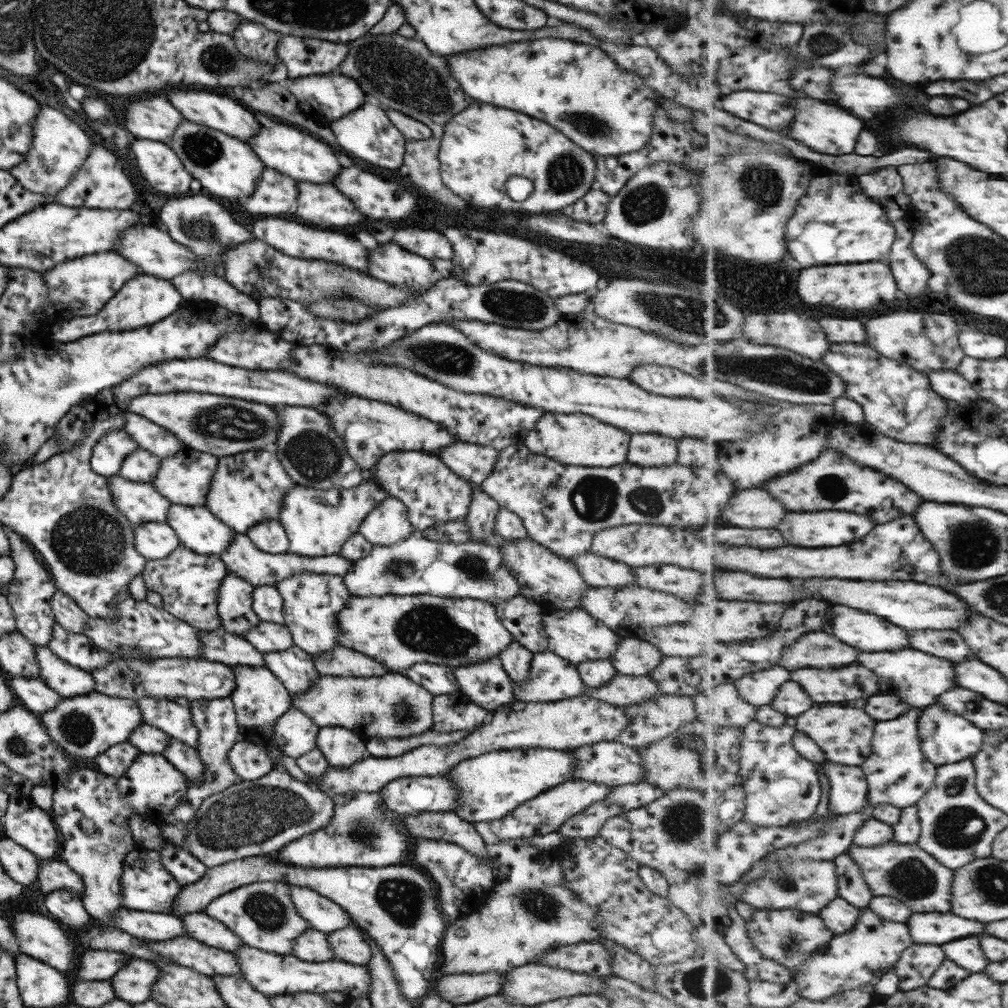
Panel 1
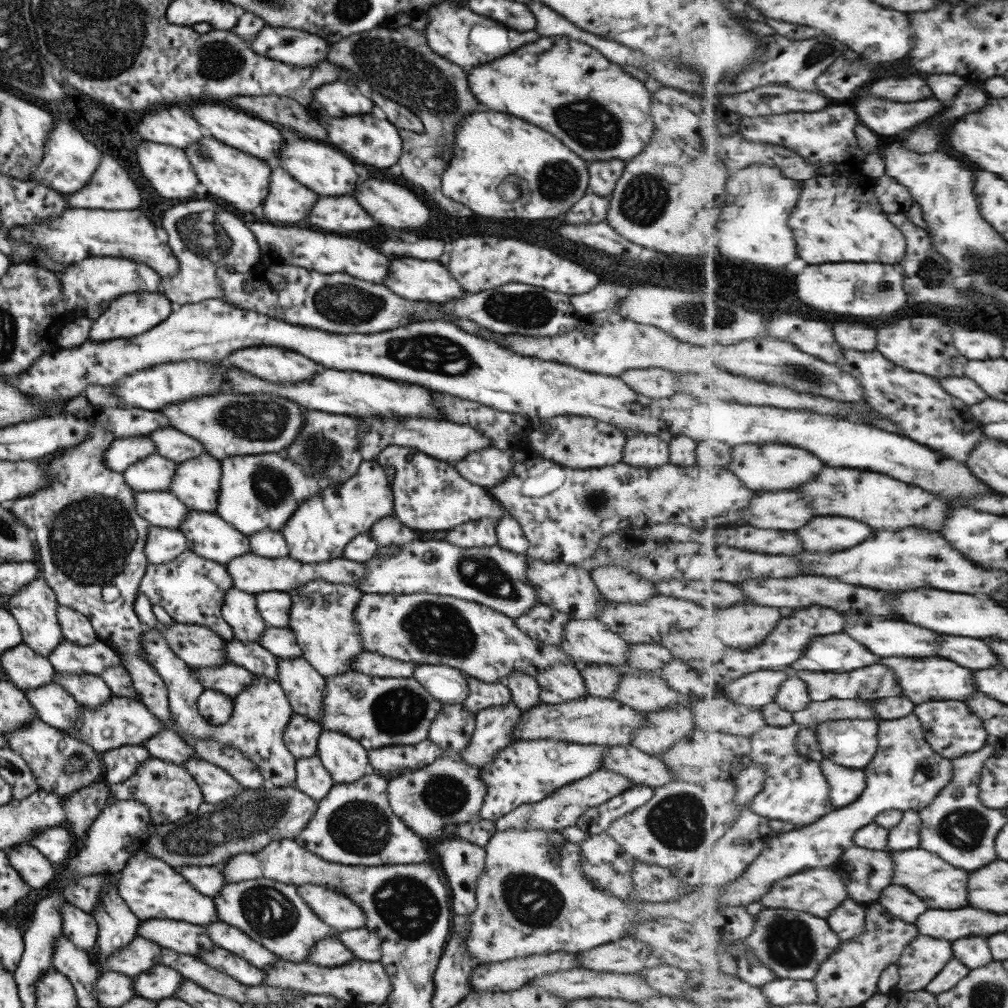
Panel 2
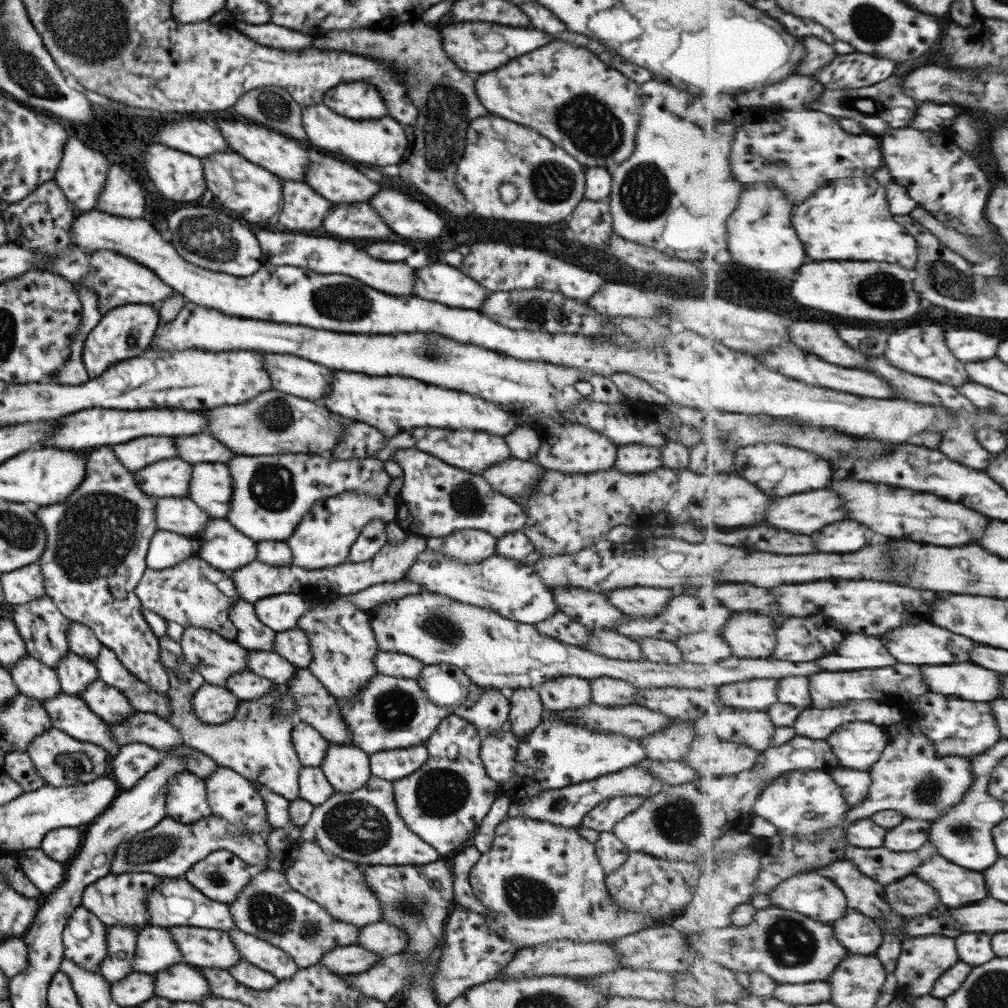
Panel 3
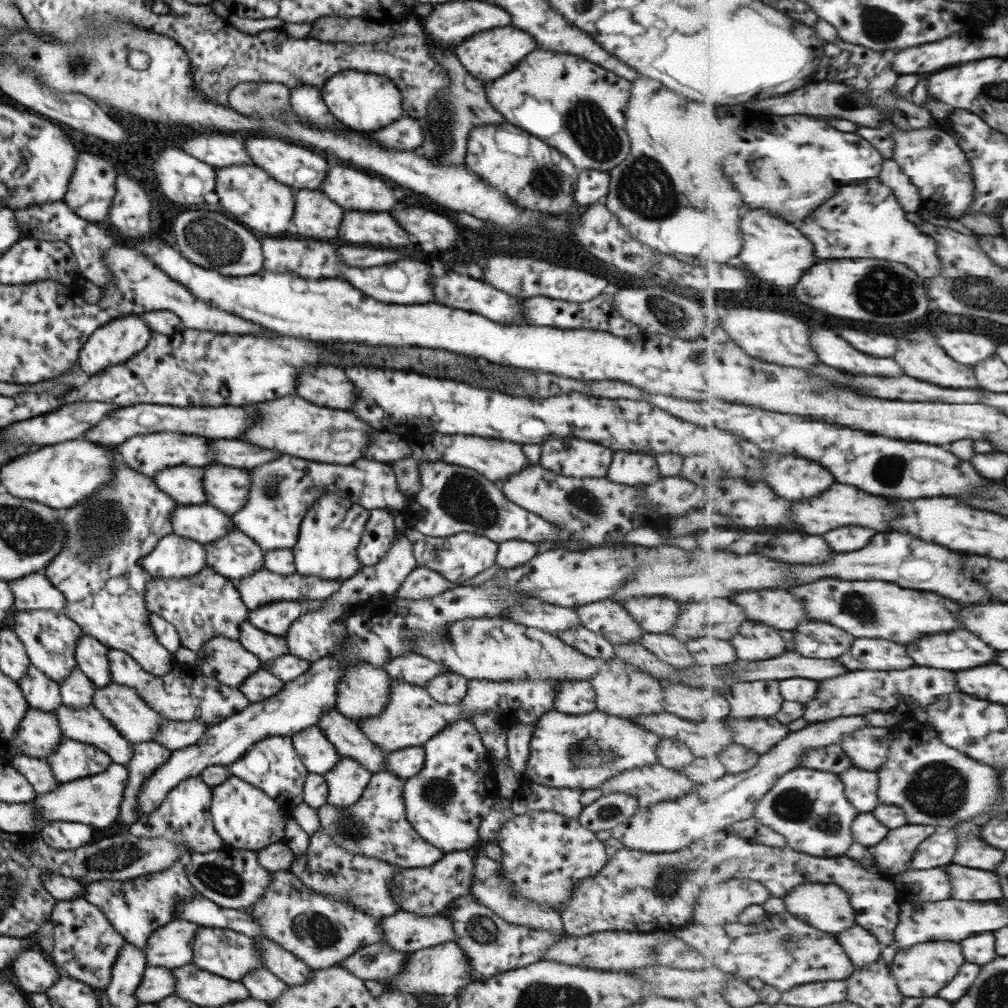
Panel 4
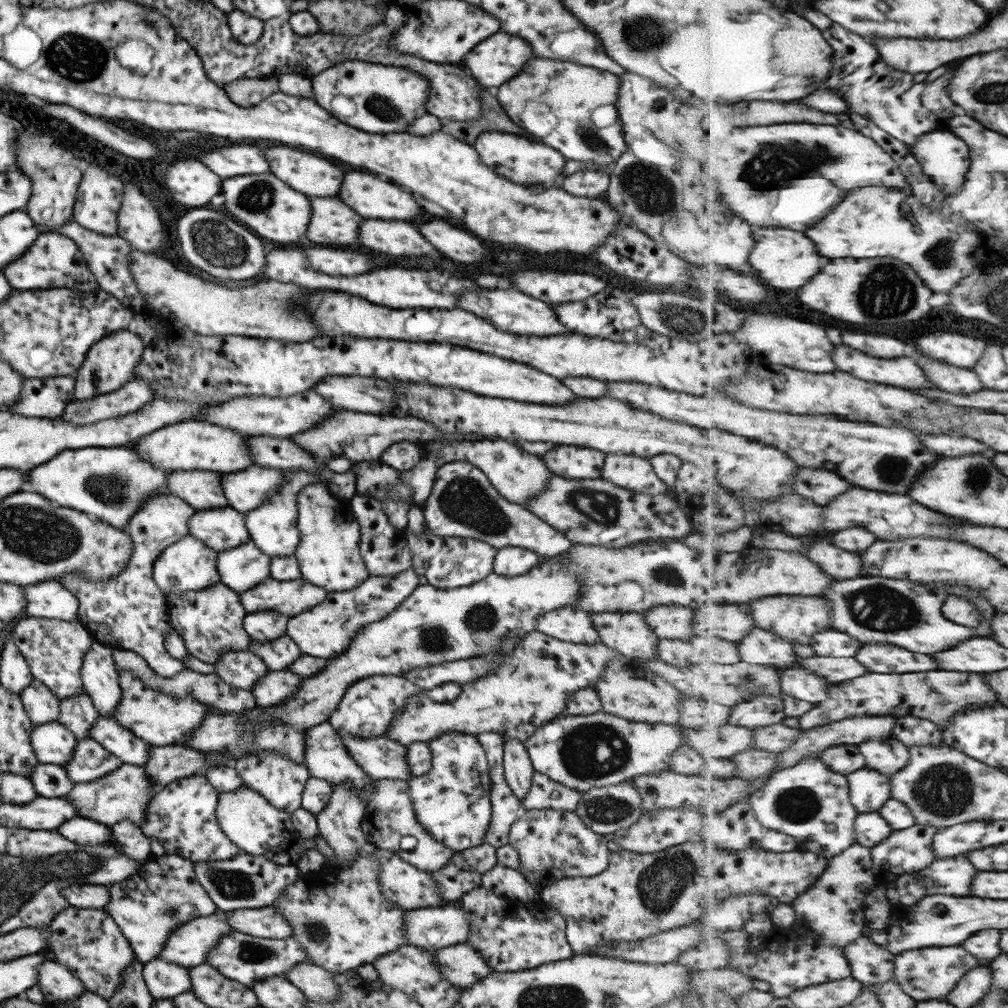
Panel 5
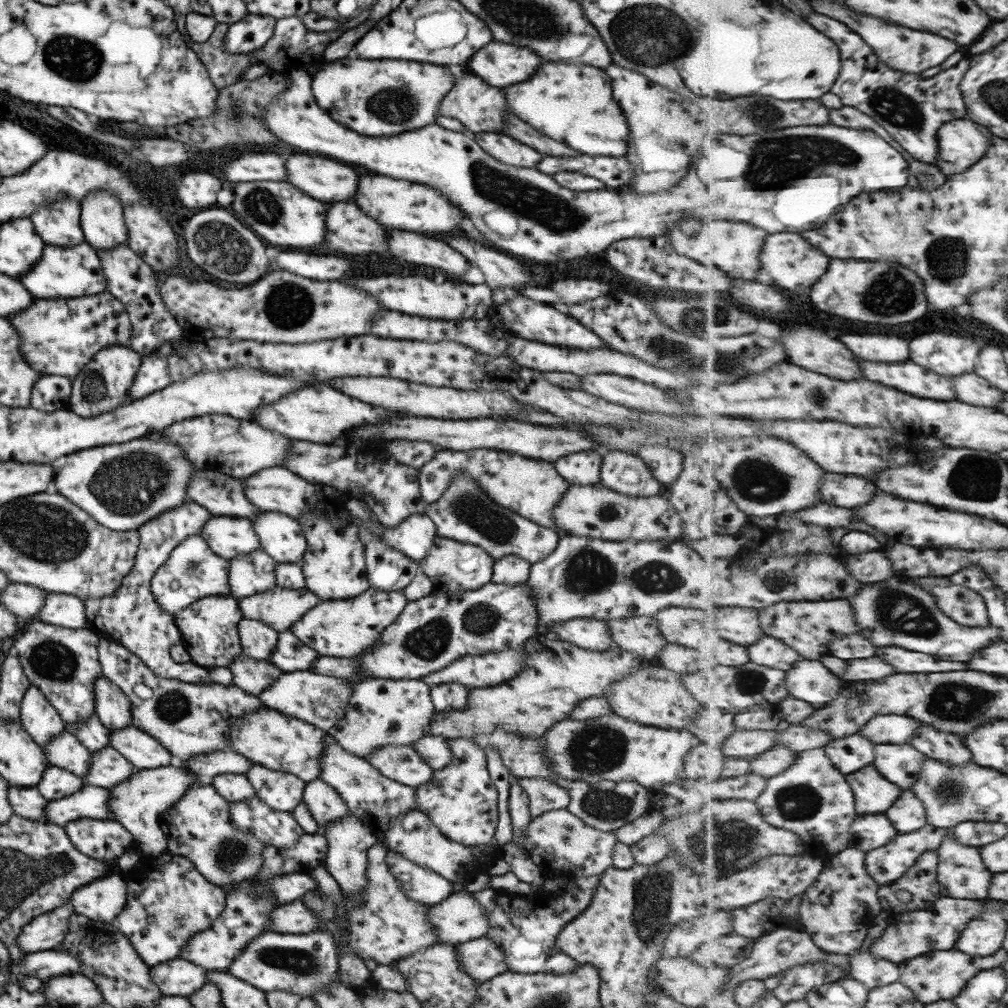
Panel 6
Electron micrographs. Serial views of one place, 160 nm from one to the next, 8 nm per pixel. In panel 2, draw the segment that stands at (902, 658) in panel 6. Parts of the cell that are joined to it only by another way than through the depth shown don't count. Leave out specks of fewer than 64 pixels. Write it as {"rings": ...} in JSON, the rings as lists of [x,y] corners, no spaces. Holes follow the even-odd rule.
{"rings":[[[847,634],[817,636],[805,656],[793,664],[793,670],[813,670],[813,672],[851,672],[879,664],[879,656],[863,648],[861,642]]]}

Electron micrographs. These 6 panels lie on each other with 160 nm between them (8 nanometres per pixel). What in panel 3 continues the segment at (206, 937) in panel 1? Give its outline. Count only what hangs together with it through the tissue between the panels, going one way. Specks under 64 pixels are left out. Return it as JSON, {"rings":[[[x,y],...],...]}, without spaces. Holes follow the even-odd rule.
{"rings":[[[237,928],[226,933],[241,959],[269,972],[278,981],[291,978],[299,969],[286,952],[272,944],[267,944],[264,940],[259,940],[256,936],[241,932]]]}

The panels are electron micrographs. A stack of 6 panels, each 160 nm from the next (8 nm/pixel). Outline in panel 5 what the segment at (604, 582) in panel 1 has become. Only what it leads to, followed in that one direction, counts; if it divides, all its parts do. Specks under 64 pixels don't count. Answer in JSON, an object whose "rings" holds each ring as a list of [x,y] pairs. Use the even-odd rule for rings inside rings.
{"rings":[[[679,605],[652,606],[642,613],[644,621],[658,639],[687,641],[692,636],[693,611]]]}

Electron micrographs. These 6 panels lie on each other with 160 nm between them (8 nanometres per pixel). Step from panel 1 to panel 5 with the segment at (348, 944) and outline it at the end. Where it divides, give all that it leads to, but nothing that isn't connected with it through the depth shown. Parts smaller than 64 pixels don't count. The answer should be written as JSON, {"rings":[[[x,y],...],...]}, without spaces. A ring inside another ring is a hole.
{"rings":[[[459,902],[405,911],[403,936],[407,945],[436,951],[465,943],[469,925]]]}

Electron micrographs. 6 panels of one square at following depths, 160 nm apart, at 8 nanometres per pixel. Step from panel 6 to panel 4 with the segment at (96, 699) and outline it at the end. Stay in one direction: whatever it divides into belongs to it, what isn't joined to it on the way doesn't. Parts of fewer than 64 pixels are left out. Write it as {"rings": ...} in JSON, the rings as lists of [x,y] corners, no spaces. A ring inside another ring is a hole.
{"rings":[[[81,635],[74,648],[74,659],[79,670],[89,678],[95,688],[107,686],[110,674],[107,660],[109,648],[92,636]]]}

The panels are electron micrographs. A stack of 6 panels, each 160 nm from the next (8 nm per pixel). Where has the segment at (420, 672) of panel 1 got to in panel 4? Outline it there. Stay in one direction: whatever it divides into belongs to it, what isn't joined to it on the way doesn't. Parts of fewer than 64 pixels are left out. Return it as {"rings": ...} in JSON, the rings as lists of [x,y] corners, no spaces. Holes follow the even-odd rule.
{"rings":[[[445,671],[428,680],[424,689],[438,703],[457,704],[466,695],[467,681],[461,675]]]}

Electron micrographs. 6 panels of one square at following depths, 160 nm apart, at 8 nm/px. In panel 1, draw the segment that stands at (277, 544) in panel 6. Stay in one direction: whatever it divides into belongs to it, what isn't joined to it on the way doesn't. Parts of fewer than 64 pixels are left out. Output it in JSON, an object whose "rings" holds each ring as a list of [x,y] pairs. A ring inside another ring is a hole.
{"rings":[[[249,449],[217,459],[204,505],[235,533],[244,533],[254,524],[269,519],[277,521],[282,496],[293,486],[294,482],[287,476],[272,449]]]}

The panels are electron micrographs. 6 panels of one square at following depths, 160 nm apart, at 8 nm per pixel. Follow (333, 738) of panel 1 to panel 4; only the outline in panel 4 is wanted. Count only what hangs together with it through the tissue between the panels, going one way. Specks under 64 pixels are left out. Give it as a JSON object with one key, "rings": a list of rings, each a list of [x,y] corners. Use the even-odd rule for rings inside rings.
{"rings":[[[343,758],[322,775],[327,786],[327,801],[331,808],[349,808],[363,793],[372,774],[351,758]]]}

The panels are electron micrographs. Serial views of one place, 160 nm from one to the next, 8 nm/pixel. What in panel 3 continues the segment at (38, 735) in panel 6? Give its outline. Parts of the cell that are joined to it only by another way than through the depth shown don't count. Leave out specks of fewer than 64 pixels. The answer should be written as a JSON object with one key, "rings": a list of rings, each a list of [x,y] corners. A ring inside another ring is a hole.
{"rings":[[[27,654],[7,671],[19,693],[39,702],[61,691],[56,672]]]}

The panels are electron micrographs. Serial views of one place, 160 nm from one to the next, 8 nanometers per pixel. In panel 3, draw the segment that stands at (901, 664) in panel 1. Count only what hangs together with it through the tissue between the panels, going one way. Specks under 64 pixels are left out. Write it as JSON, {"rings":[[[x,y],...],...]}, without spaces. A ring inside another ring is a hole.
{"rings":[[[975,664],[921,666],[925,684],[931,692],[961,697],[963,700],[992,701],[1002,697],[1001,678]]]}

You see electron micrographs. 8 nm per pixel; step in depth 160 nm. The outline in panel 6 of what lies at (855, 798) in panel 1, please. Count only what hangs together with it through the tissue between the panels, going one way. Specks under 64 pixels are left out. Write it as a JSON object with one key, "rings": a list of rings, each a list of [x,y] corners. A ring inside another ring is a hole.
{"rings":[[[870,765],[847,776],[849,785],[857,792],[857,812],[886,813],[900,799],[903,791],[874,766]]]}

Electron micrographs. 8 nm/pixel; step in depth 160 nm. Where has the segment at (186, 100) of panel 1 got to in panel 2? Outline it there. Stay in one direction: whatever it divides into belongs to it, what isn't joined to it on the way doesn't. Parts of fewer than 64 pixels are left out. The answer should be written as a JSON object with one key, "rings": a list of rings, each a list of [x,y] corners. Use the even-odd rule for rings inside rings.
{"rings":[[[189,104],[190,117],[197,121],[197,124],[203,128],[203,131],[211,135],[215,140],[221,141],[223,144],[232,146],[237,150],[249,153],[251,156],[260,158],[268,164],[270,168],[278,166],[278,150],[280,144],[283,142],[279,132],[269,126],[265,121],[258,119],[257,117],[248,115],[243,111],[231,110],[227,106],[221,106],[221,104]]]}

